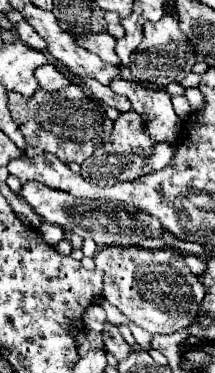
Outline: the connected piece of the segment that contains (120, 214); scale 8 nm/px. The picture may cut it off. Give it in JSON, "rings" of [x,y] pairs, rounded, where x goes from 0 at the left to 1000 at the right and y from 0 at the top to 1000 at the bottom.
{"rings":[[[130,488],[102,499],[93,525],[158,558],[158,568],[223,601],[260,601],[307,622],[344,622],[381,638],[437,638],[456,660],[651,660],[679,638],[735,638],[772,617],[763,606],[688,579],[679,568],[651,568],[642,558],[614,558],[614,547],[540,547],[540,542],[456,542],[456,536],[391,536],[344,531],[316,515],[242,509],[186,488]]]}

